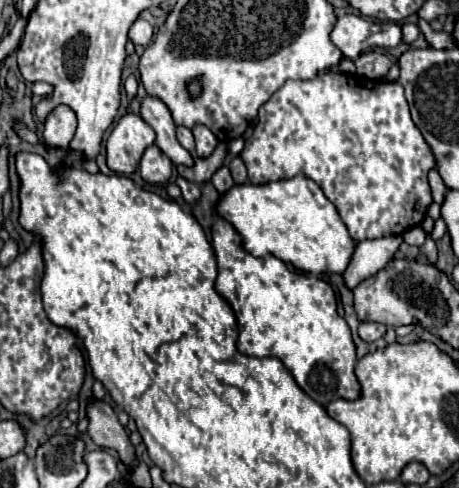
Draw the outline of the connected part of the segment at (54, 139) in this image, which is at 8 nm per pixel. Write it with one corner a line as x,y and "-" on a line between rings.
64,103
56,105
44,121
44,143
52,147
68,147
76,133
76,127
76,113

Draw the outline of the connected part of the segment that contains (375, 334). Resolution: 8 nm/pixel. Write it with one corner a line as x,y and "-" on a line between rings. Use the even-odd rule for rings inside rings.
362,323
362,325
358,327
358,335
360,335
360,339
366,341
366,343
372,343
372,341
380,339
380,337
384,335
384,331
386,331
386,327
380,325
380,323

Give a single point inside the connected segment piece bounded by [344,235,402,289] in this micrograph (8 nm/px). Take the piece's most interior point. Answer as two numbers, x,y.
370,256

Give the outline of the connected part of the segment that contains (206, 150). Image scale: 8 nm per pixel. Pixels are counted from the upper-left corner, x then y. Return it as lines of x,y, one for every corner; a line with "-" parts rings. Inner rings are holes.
194,125
192,133
194,133
194,139
196,139
196,155
206,157
218,145
218,139
214,137
214,133
208,127
204,127
204,125

